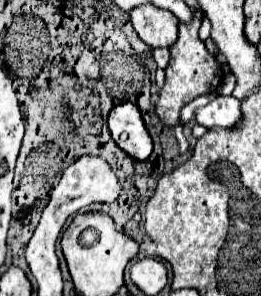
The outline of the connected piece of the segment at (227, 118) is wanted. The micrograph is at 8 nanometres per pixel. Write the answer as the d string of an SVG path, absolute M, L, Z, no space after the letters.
M214 97L206 107L194 111L196 123L204 127L232 127L240 119L240 101L232 97Z

